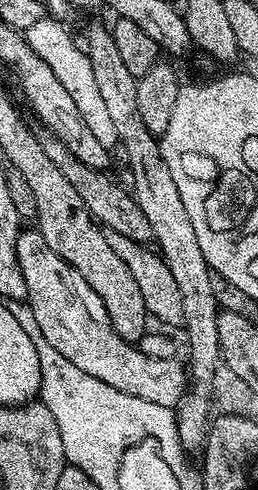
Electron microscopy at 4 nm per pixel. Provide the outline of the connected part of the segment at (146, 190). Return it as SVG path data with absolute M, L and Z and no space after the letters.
M100 23L90 24L86 50L94 69L94 81L98 85L103 103L106 104L110 121L114 124L117 144L125 146L127 150L129 159L126 170L132 174L130 194L138 209L142 209L146 221L150 221L158 253L170 273L174 273L174 281L178 281L178 293L182 293L182 331L188 334L186 370L190 382L188 390L180 398L180 406L175 408L176 424L185 452L199 452L208 438L210 414L213 412L212 382L216 371L222 366L216 325L218 304L210 289L210 268L202 248L198 246L198 237L194 237L194 225L190 225L190 217L182 205L182 197L178 194L178 185L174 185L174 177L170 177L170 169L160 152L157 136L152 135L146 125L142 125L142 117L138 113L138 77L130 73L126 65L122 65L122 57L118 54L118 45L114 45L111 30Z

